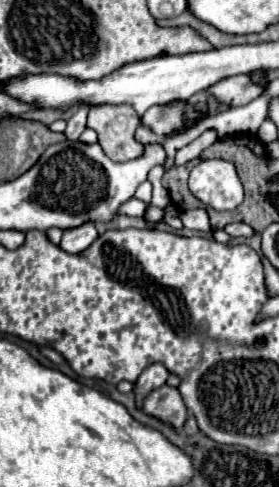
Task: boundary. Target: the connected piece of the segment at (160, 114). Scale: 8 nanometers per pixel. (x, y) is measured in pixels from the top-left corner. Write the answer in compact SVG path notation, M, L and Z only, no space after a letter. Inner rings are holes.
M180 100L176 104L152 106L150 110L146 110L142 114L140 124L150 128L158 136L170 136L174 132L192 128L202 118L204 118L204 114L198 112L188 100Z

